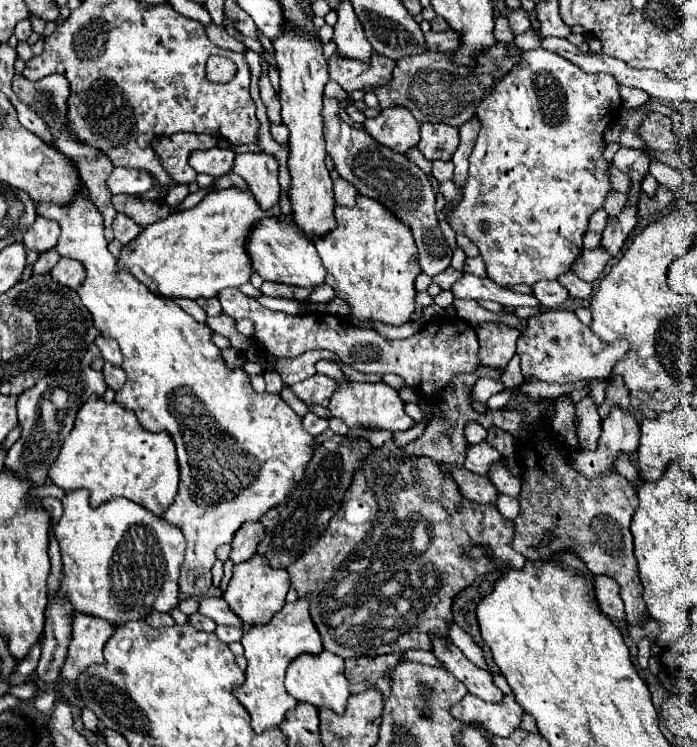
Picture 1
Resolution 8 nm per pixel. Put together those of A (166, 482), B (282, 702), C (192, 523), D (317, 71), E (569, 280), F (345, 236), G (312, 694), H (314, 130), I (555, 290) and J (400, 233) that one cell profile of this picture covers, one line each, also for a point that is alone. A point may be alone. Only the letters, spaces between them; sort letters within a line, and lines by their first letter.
A
B
C
D H
E
F J
G
I

